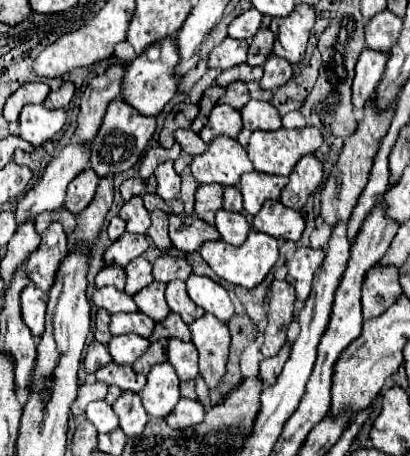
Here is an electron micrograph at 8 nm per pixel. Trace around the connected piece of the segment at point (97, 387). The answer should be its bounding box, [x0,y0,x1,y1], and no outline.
[72,381,108,417]

